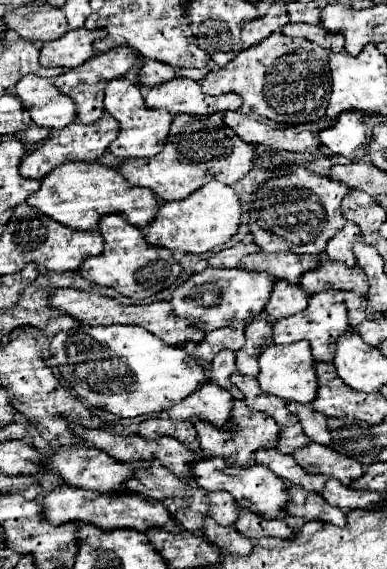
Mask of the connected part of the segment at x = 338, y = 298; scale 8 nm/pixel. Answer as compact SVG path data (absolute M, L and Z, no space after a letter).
M320 291L320 295L310 295L308 307L296 315L278 319L272 329L272 341L274 343L296 343L306 339L312 347L312 355L316 361L332 361L334 351L336 351L336 337L348 329L348 315L344 307L344 299L340 291Z

